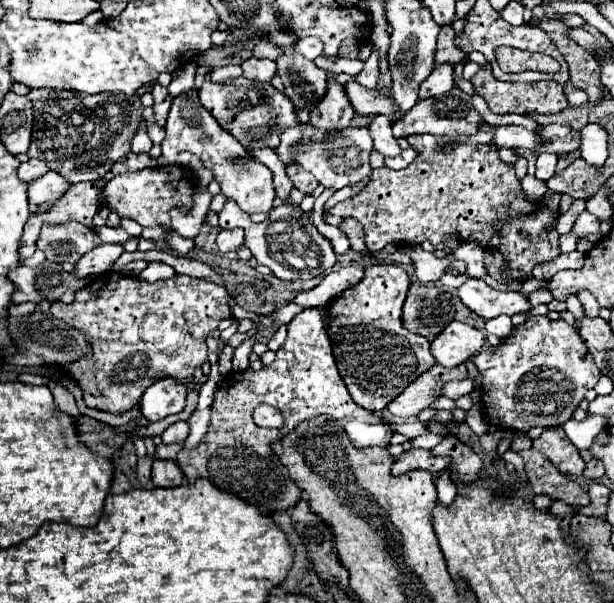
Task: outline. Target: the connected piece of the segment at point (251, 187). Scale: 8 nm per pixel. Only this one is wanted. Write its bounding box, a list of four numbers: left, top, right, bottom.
[158,88,276,214]

